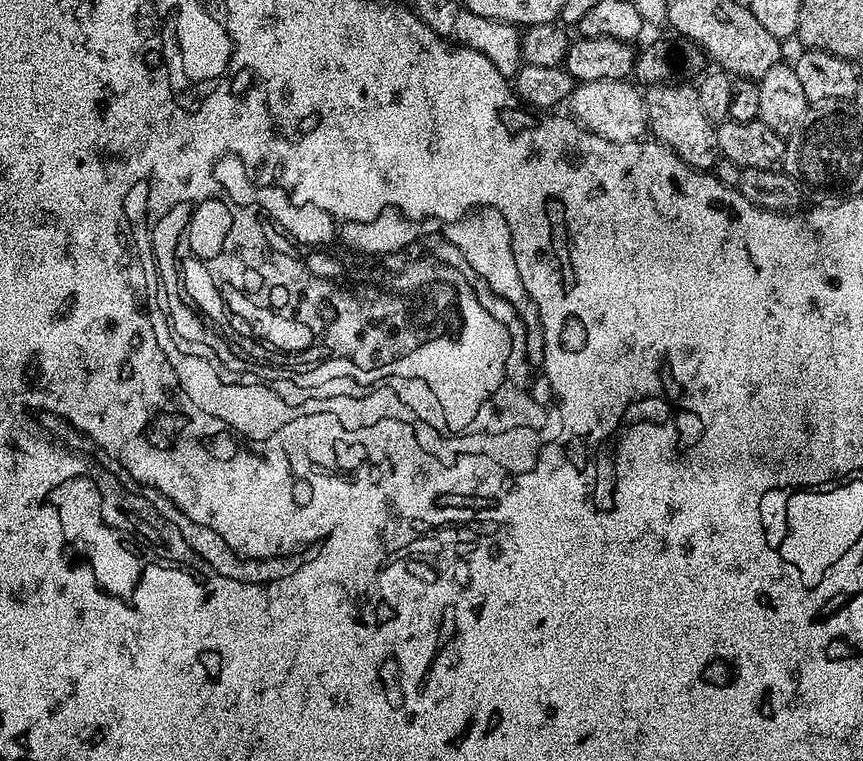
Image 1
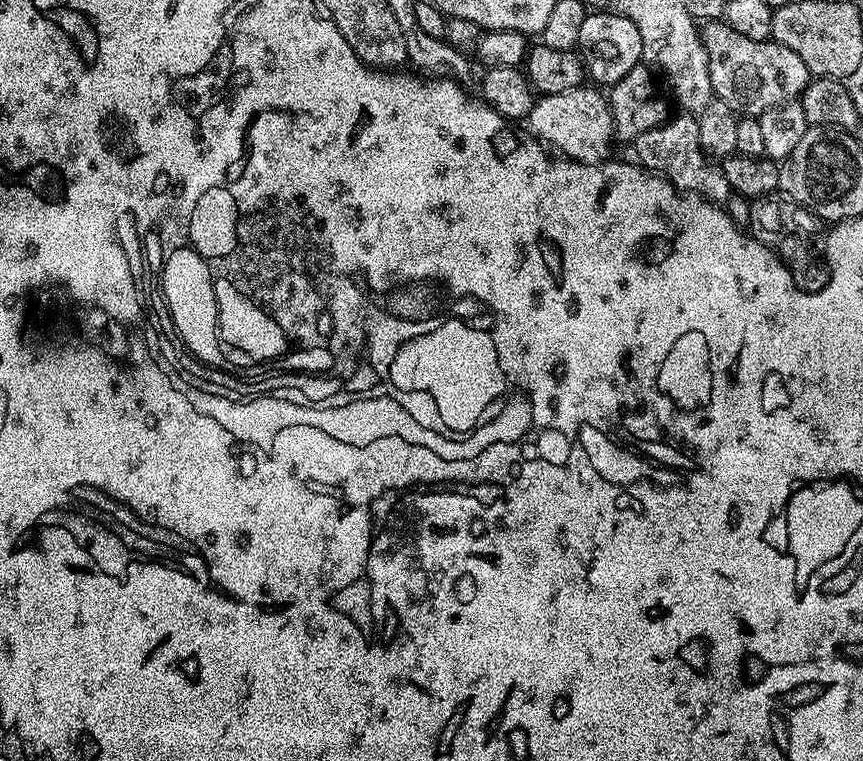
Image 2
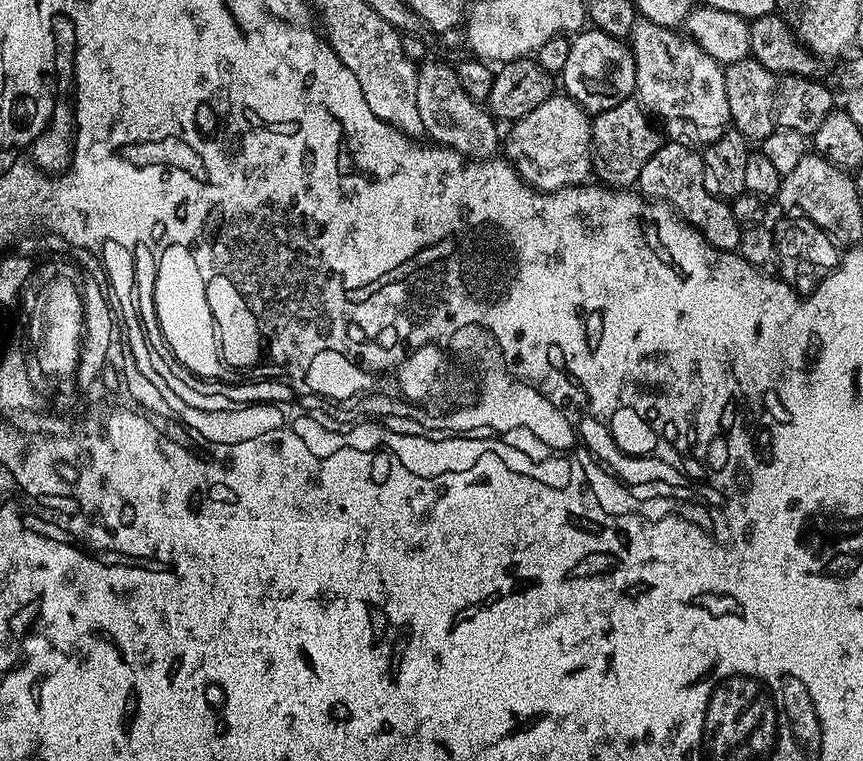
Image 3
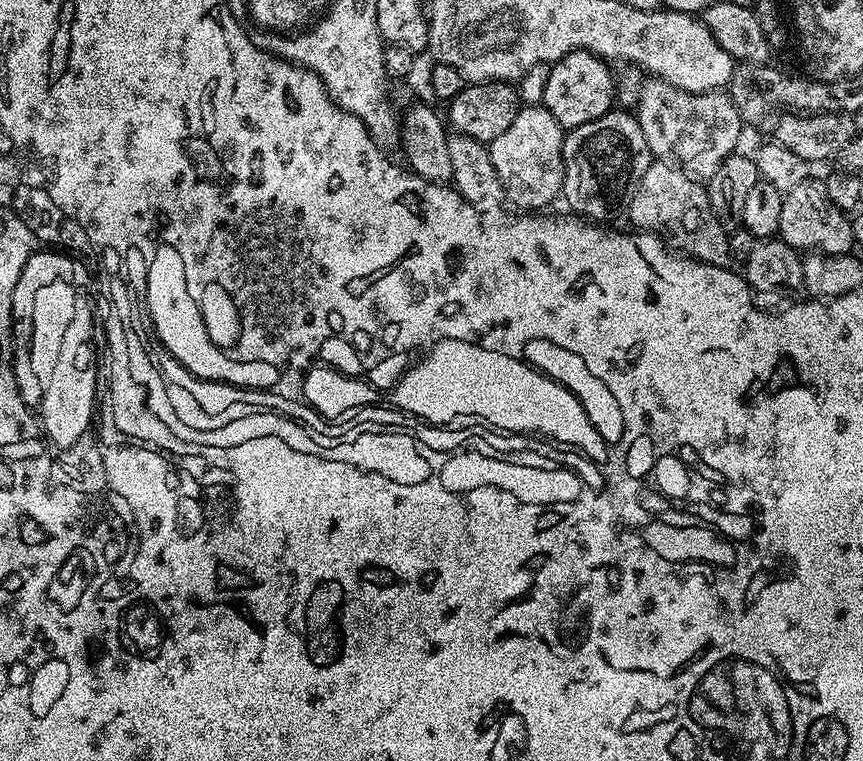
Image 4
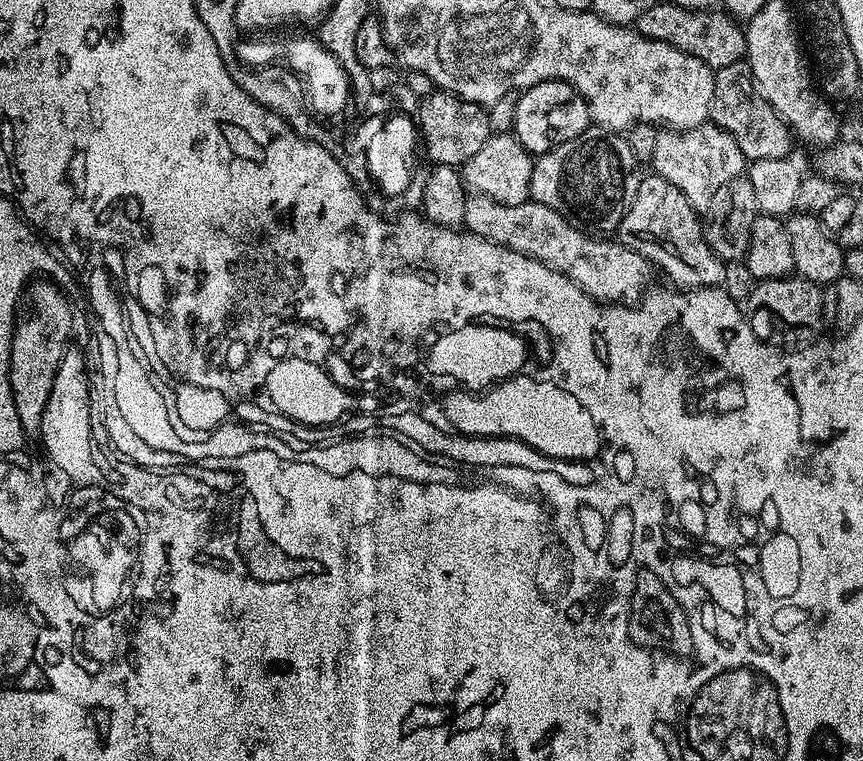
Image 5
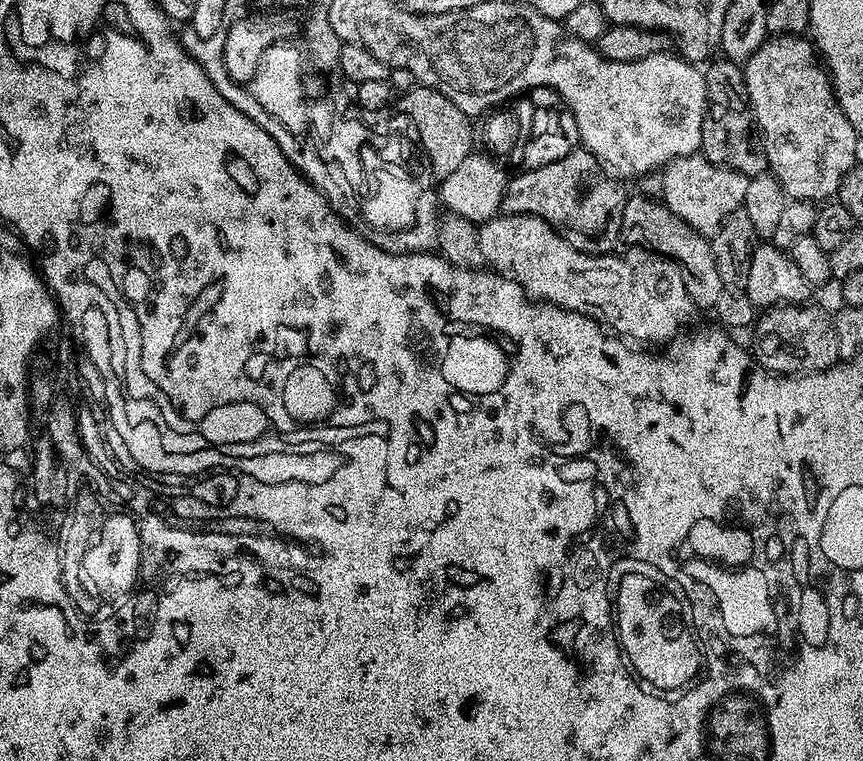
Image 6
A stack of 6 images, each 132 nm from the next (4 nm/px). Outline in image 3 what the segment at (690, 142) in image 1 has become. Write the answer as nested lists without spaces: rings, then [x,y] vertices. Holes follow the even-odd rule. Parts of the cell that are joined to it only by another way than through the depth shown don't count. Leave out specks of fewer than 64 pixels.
[[[675,142],[661,143],[660,148],[642,166],[638,188],[643,195],[672,205],[681,218],[704,235],[704,240],[718,250],[734,252],[740,246],[742,225],[734,218],[731,203],[715,196],[703,185],[703,162],[695,147]]]

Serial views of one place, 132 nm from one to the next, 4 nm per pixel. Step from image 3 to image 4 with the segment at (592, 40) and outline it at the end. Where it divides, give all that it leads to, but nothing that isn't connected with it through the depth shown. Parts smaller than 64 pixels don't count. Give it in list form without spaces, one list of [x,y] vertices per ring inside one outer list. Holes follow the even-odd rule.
[[[593,52],[566,54],[547,69],[542,107],[565,130],[577,128],[586,122],[594,122],[594,118],[602,118],[602,114],[613,111],[612,99],[616,96],[616,84],[612,81],[612,72],[608,68],[611,67]]]

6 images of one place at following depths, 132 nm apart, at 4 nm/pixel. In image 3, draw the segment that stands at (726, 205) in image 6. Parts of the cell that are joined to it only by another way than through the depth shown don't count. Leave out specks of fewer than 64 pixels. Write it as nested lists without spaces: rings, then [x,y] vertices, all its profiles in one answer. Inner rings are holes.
[[[638,18],[634,22],[630,37],[636,75],[634,96],[649,117],[657,116],[660,119],[659,127],[669,141],[689,146],[707,146],[723,135],[732,118],[730,102],[726,102],[724,68],[704,53],[687,35],[679,36],[678,33],[680,32],[675,27],[656,25],[647,19]]]

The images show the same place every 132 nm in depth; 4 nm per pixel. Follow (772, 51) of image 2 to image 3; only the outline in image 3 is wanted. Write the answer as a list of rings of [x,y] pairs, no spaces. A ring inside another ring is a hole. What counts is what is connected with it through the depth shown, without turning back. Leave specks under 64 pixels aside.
[[[751,58],[727,65],[724,68],[724,77],[726,78],[726,102],[730,102],[732,115],[731,127],[752,142],[753,140],[762,142],[777,128],[789,128],[805,134],[814,133],[822,122],[822,118],[826,118],[826,114],[834,110],[832,92],[826,85],[819,84],[819,79],[771,72],[766,70],[766,66],[762,66],[757,60]]]

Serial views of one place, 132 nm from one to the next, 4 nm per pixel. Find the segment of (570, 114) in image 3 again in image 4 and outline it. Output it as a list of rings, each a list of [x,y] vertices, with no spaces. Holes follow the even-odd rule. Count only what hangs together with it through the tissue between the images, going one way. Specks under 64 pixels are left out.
[[[542,106],[536,108],[521,107],[519,114],[514,118],[514,122],[510,122],[510,126],[506,130],[502,130],[502,134],[498,134],[498,138],[494,138],[487,145],[490,158],[494,162],[494,170],[500,179],[500,186],[503,195],[508,195],[508,200],[512,204],[517,204],[520,210],[544,210],[552,199],[561,195],[564,187],[564,159],[562,158],[562,150],[564,149],[565,129],[560,127],[560,123],[546,111]]]

